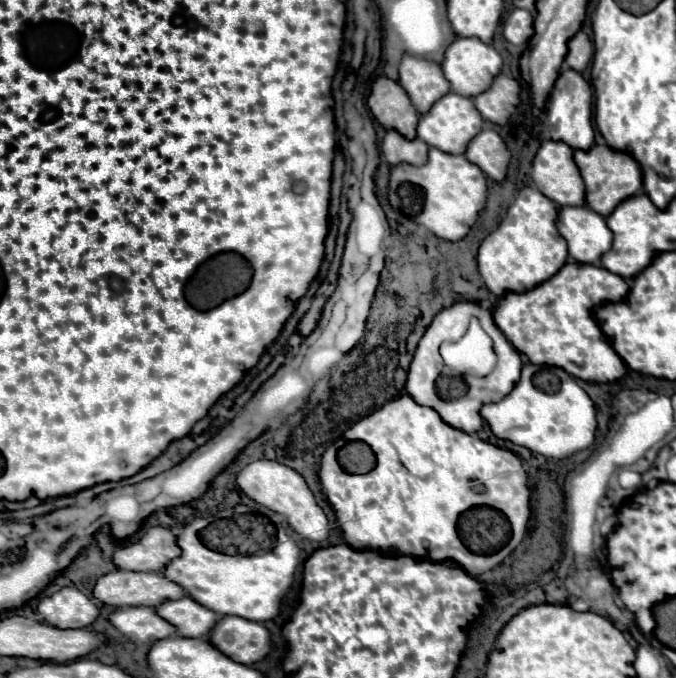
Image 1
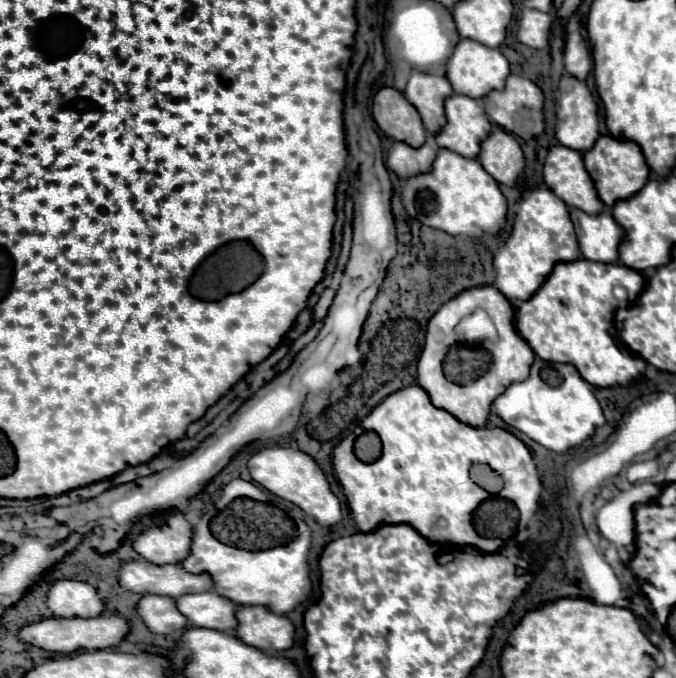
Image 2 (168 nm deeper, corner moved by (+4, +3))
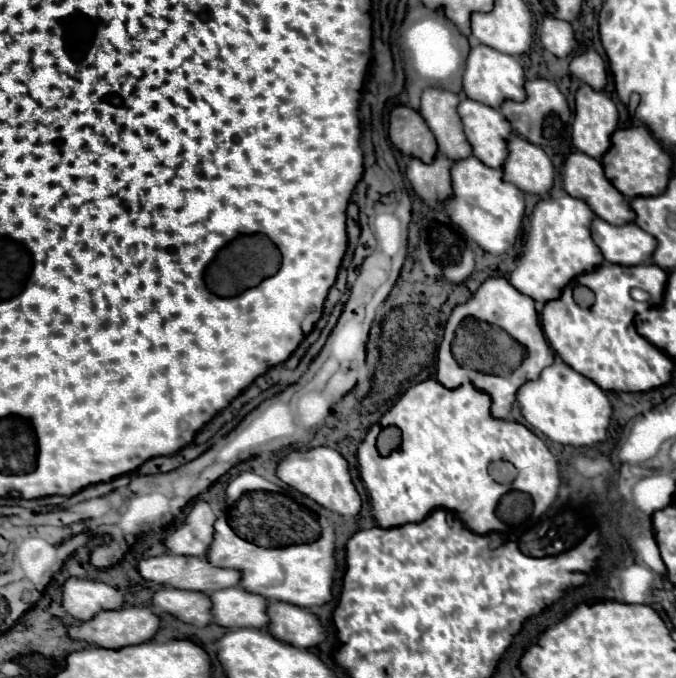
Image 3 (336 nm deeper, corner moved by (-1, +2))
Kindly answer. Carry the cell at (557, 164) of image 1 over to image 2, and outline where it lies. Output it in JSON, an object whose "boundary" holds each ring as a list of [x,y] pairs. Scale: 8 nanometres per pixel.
{"boundary":[[[561,144],[551,146],[543,162],[543,180],[567,206],[575,206],[587,214],[599,214],[603,210],[603,202],[597,198],[595,186],[577,150]]]}

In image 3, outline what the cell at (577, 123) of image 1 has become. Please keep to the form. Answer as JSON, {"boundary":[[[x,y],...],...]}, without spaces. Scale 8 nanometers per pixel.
{"boundary":[[[582,85],[576,93],[572,141],[582,153],[602,159],[610,149],[610,137],[618,127],[618,109],[604,93]]]}

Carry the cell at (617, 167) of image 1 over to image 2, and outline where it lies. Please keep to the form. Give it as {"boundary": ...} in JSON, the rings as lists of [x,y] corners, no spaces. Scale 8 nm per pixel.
{"boundary":[[[601,136],[595,142],[595,146],[583,154],[583,162],[601,202],[607,208],[611,208],[617,200],[625,200],[633,196],[637,190],[641,190],[641,186],[645,186],[649,178],[649,166],[645,164],[641,148],[629,140],[615,140],[611,136]]]}

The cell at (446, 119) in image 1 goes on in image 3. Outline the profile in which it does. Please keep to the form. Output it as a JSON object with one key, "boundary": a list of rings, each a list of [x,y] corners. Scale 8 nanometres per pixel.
{"boundary":[[[472,99],[460,101],[458,115],[474,155],[488,167],[500,169],[508,157],[508,137],[512,133],[508,119],[500,111]]]}

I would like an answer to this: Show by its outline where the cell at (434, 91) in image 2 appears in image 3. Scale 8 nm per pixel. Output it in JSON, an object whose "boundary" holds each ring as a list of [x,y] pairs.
{"boundary":[[[426,89],[422,93],[422,105],[420,105],[420,115],[424,117],[426,125],[430,127],[430,131],[434,133],[434,137],[438,141],[438,151],[442,155],[446,155],[450,161],[460,161],[460,159],[466,159],[472,155],[472,147],[464,135],[462,121],[456,111],[458,103],[460,103],[460,97],[456,93],[450,93],[444,89]]]}

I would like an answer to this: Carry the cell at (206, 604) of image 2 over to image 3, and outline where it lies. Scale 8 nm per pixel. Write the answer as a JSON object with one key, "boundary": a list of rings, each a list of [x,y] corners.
{"boundary":[[[228,587],[222,591],[214,591],[210,593],[212,599],[212,613],[218,625],[224,627],[268,627],[270,619],[268,619],[268,599],[258,595],[258,593],[250,593],[244,591],[242,587]]]}

